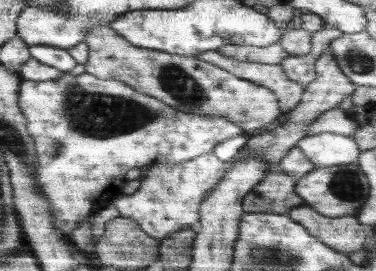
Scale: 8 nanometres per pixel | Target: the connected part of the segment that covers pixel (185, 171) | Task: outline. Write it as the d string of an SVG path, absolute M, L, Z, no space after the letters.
M205 153L177 164L154 164L148 170L140 187L132 195L120 194L112 200L114 208L121 217L135 220L140 229L150 237L162 241L171 233L183 228L196 228L200 222L200 204L206 200L210 190L214 190L218 182L227 172L225 161L214 154Z

